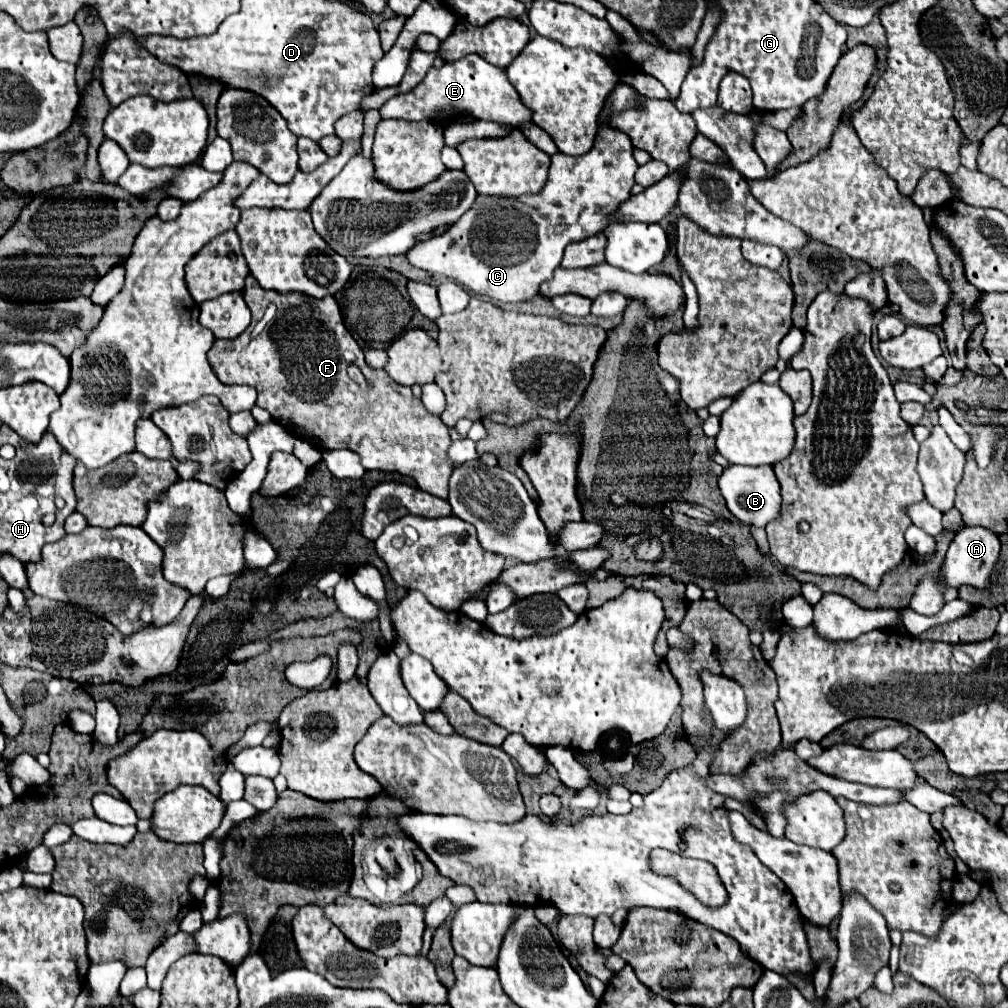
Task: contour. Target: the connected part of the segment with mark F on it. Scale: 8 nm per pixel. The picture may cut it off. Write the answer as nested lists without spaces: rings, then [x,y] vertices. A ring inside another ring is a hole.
[[[253,276],[245,280],[243,296],[253,314],[251,326],[235,340],[215,340],[209,350],[209,364],[223,384],[253,386],[257,390],[257,406],[267,410],[273,420],[287,424],[285,428],[293,436],[307,440],[315,448],[351,450],[361,458],[365,470],[399,472],[413,478],[417,488],[437,498],[447,498],[449,474],[453,472],[453,464],[447,458],[451,446],[449,428],[439,416],[427,412],[423,402],[411,394],[409,386],[397,384],[385,370],[367,366],[361,346],[343,324],[335,298],[313,302],[313,298],[305,298],[303,294],[273,294],[273,290],[261,290]],[[271,306],[275,306],[273,318],[263,320]],[[259,322],[263,322],[261,330],[257,330]],[[349,366],[359,368],[363,374],[361,382],[355,382],[349,376]]]

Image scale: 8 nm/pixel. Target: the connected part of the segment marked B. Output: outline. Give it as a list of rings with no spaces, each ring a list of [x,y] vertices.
[[[729,466],[719,476],[719,490],[727,500],[727,508],[747,526],[765,528],[765,522],[779,516],[781,488],[771,466]]]

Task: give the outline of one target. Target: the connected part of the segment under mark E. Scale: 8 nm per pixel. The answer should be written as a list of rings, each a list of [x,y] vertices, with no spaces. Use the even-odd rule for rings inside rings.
[[[477,54],[469,58],[461,58],[457,62],[447,62],[439,70],[431,68],[421,86],[415,86],[409,94],[401,94],[401,98],[391,98],[385,106],[381,106],[381,118],[403,118],[403,120],[429,120],[437,122],[437,114],[445,112],[449,120],[459,118],[461,114],[469,112],[477,120],[493,120],[509,126],[519,126],[531,120],[527,106],[519,100],[517,90],[507,80],[505,70],[489,66]]]

